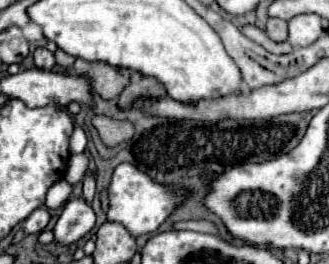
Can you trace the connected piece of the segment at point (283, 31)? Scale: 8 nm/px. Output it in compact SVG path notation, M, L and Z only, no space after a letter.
M270 17L268 25L266 25L266 33L268 33L268 37L272 41L286 41L286 37L288 37L288 23L282 21L282 19Z

